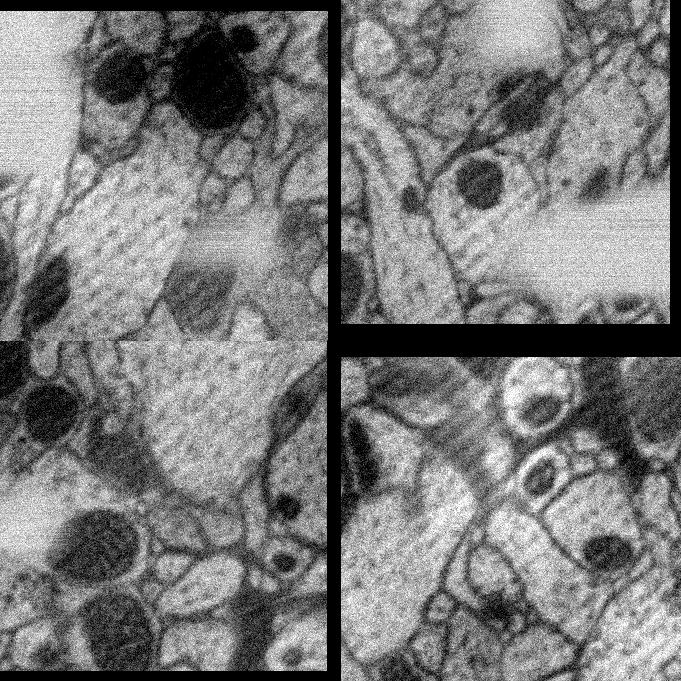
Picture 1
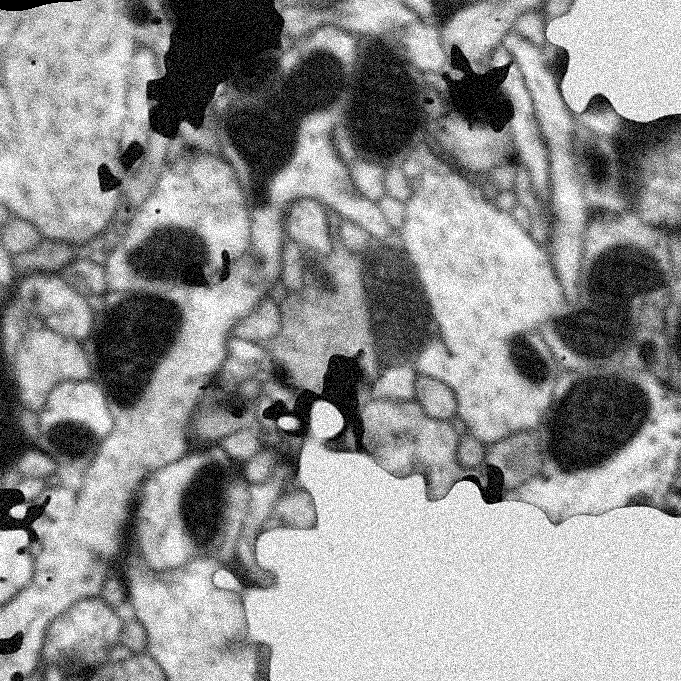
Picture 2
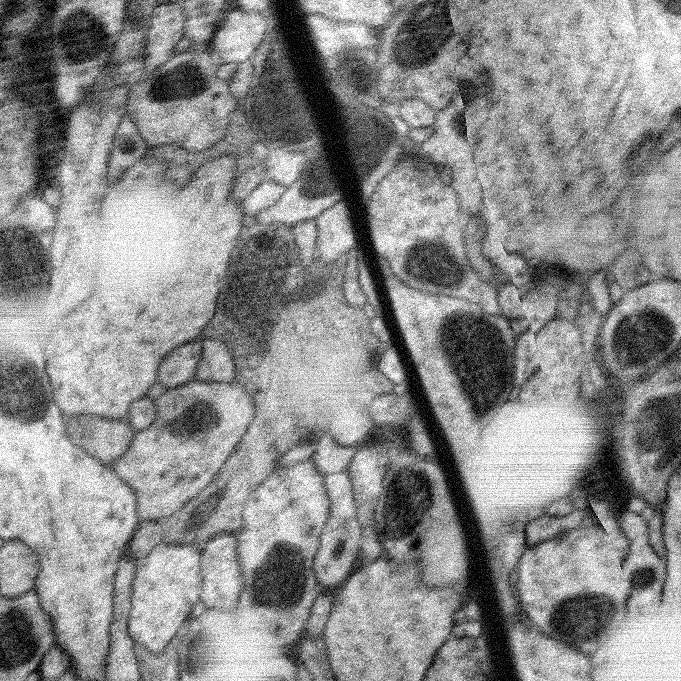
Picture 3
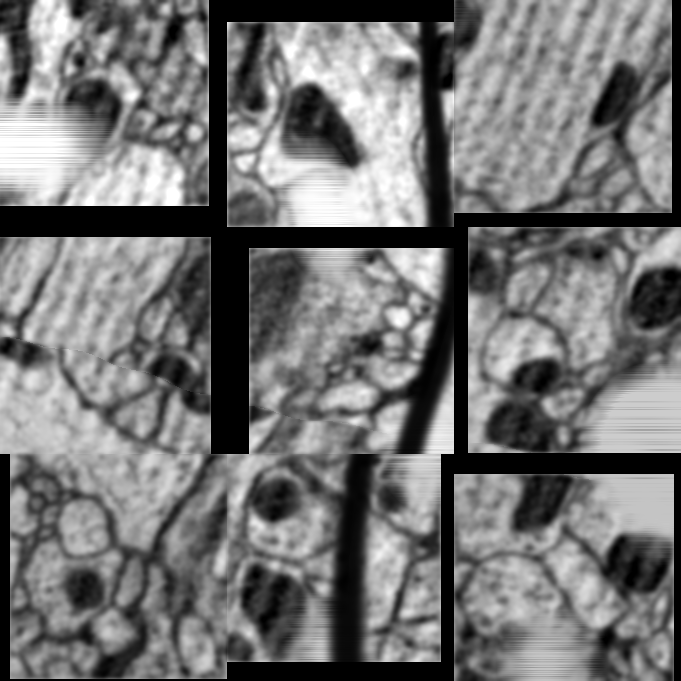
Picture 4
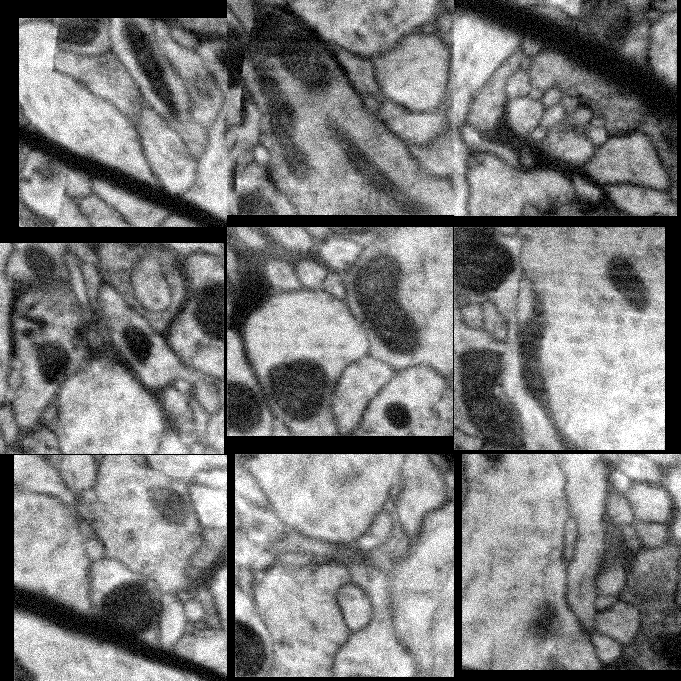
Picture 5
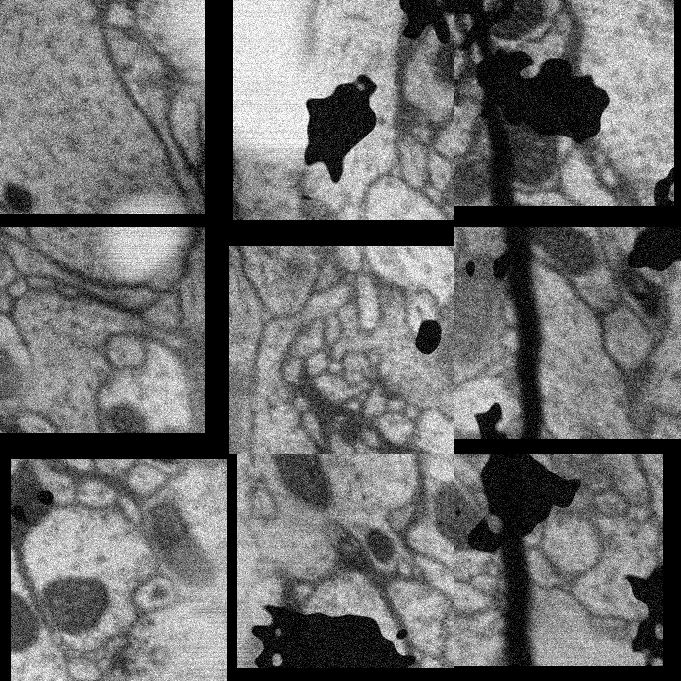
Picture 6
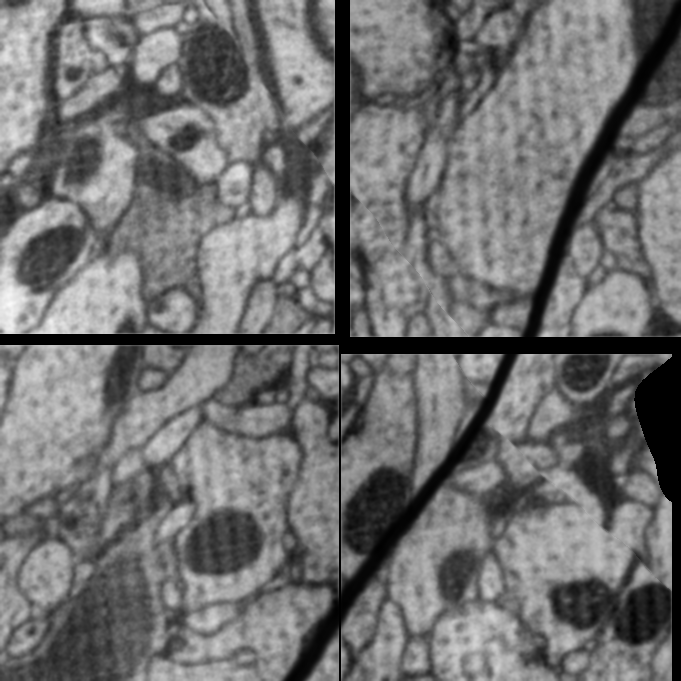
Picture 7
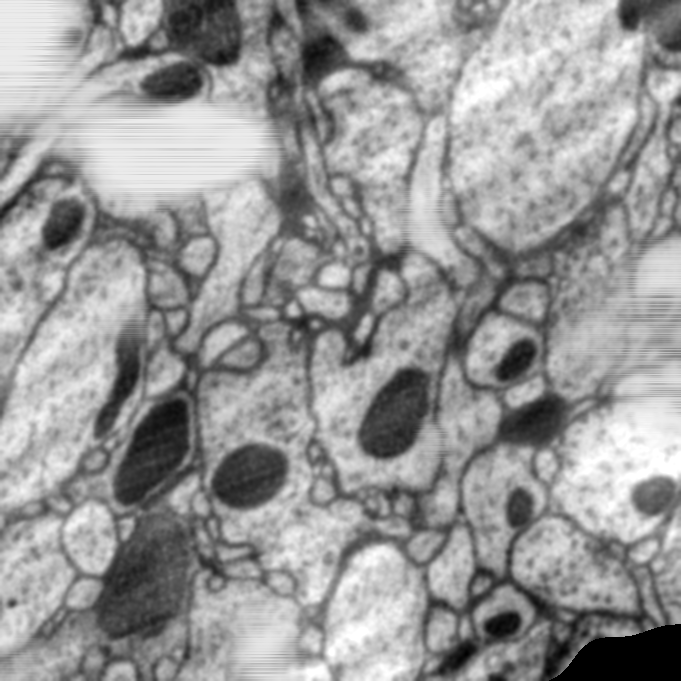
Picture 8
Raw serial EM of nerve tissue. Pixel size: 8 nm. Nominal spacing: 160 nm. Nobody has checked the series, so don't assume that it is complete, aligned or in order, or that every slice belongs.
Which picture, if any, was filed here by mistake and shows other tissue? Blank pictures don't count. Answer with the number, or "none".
none

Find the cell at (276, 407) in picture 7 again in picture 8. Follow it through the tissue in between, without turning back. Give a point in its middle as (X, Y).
(248, 354)

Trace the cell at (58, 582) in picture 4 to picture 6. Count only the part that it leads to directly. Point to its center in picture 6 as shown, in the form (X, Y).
(541, 572)

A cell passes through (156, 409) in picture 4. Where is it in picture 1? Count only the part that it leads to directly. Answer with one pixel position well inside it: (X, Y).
(377, 51)

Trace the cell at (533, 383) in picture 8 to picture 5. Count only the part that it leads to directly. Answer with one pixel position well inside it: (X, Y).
(337, 254)

